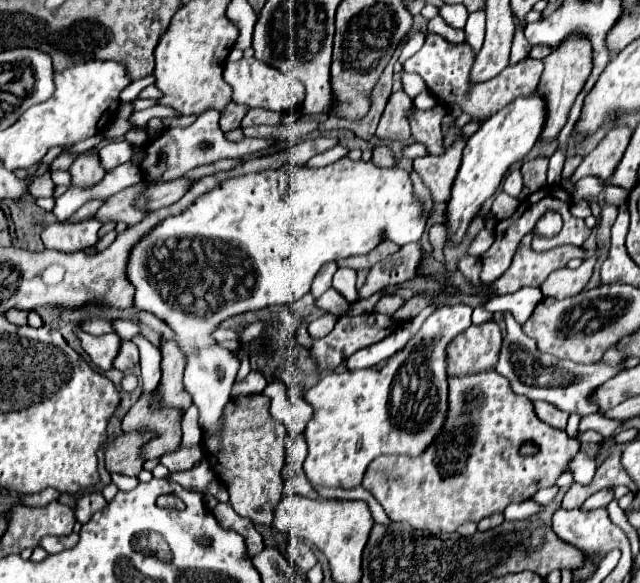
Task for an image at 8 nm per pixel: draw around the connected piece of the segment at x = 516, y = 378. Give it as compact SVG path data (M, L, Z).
M503 312L503 318L505 318L505 324L507 324L507 336L503 340L501 356L499 356L495 370L501 372L501 376L505 376L511 382L513 392L529 396L531 400L551 402L553 406L557 406L557 408L561 408L569 414L587 416L587 414L593 414L593 412L599 410L597 406L587 402L587 396L589 396L589 392L593 392L593 388L597 384L603 384L605 380L613 378L617 372L623 370L619 366L623 356L617 356L617 352L613 352L613 348L609 348L609 352L605 352L601 362L595 362L595 364L581 368L581 364L573 364L569 360L557 360L553 356L539 354L535 340L525 336L521 326L513 320L511 312Z

